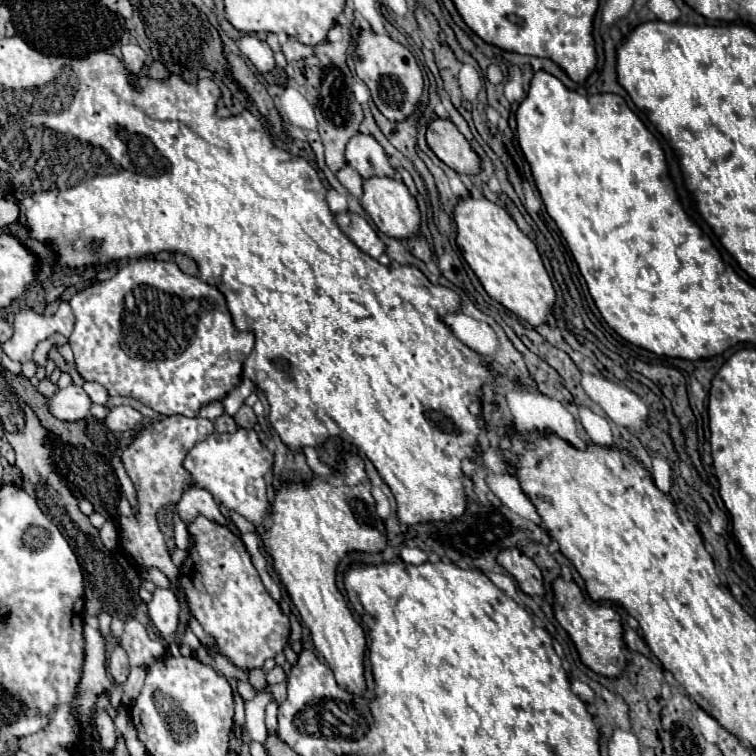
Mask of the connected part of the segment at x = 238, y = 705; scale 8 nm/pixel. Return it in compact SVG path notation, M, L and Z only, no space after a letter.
M235 693L235 725L239 727L239 733L241 733L245 725L245 703L237 693Z

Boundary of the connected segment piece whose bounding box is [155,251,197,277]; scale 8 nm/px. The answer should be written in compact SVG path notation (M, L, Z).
M157 253L155 255L155 259L157 261L173 261L183 273L187 273L187 275L197 275L197 265L191 261L191 259L187 259L187 257L183 257L183 255L179 255L179 253Z

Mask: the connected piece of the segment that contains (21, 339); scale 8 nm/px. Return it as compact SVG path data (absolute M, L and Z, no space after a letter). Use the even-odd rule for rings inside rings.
M62 302L56 313L50 316L35 313L25 303L19 303L19 311L13 319L13 337L3 345L3 351L19 363L31 361L33 351L41 341L55 333L69 338L74 327L73 321L73 312L68 302Z

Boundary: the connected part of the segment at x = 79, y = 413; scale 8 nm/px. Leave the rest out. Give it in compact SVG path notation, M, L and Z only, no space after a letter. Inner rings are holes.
M69 385L65 389L59 389L53 397L47 399L49 411L57 419L63 419L63 421L85 419L89 415L89 405L91 405L91 399L77 385Z

